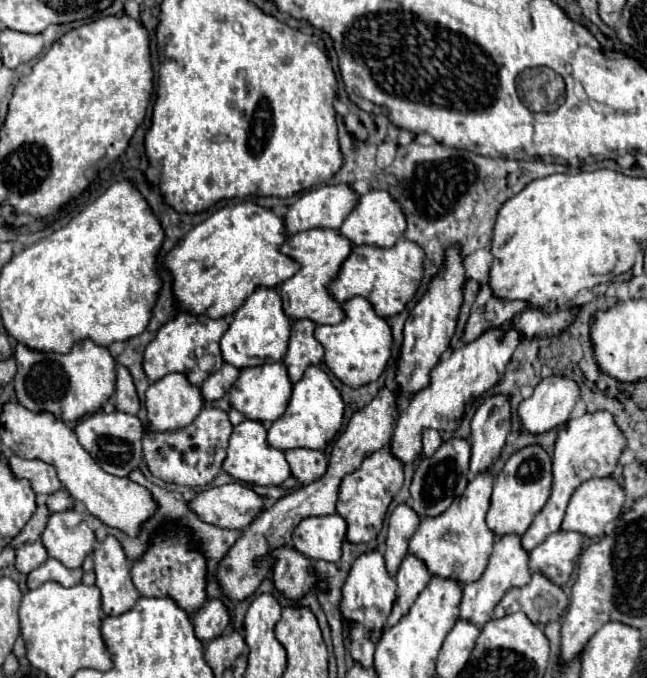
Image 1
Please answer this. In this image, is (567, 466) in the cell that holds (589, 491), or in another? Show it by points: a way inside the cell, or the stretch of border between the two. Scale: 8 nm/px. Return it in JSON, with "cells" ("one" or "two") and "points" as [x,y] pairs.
{"cells":"two","points":[[560,530],[569,499],[575,492],[575,489],[579,487],[580,482],[591,480],[593,477],[611,476]]}

